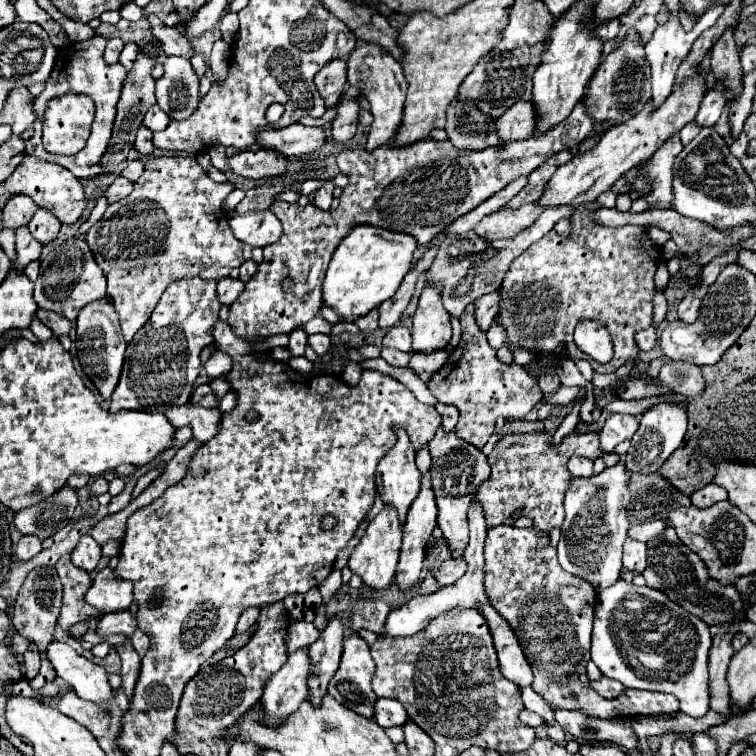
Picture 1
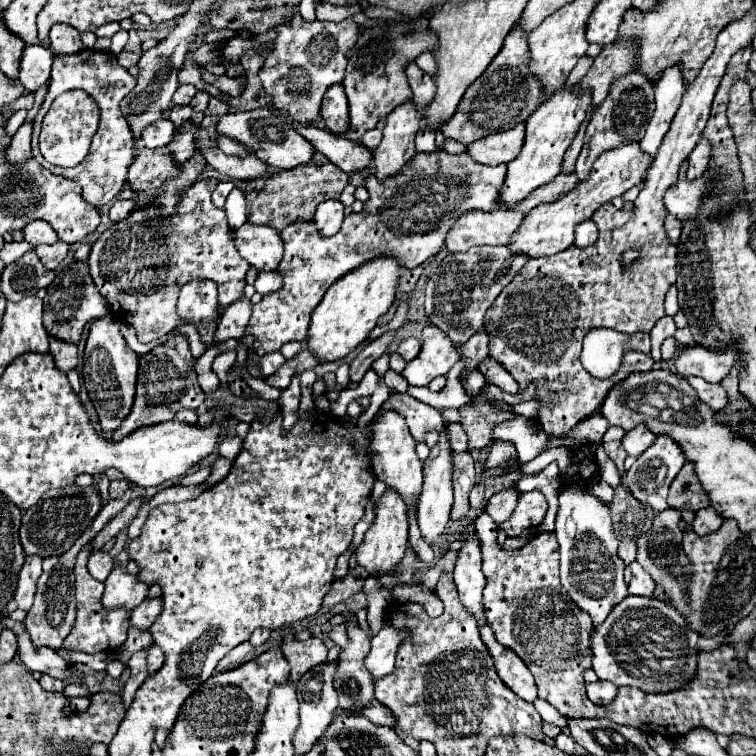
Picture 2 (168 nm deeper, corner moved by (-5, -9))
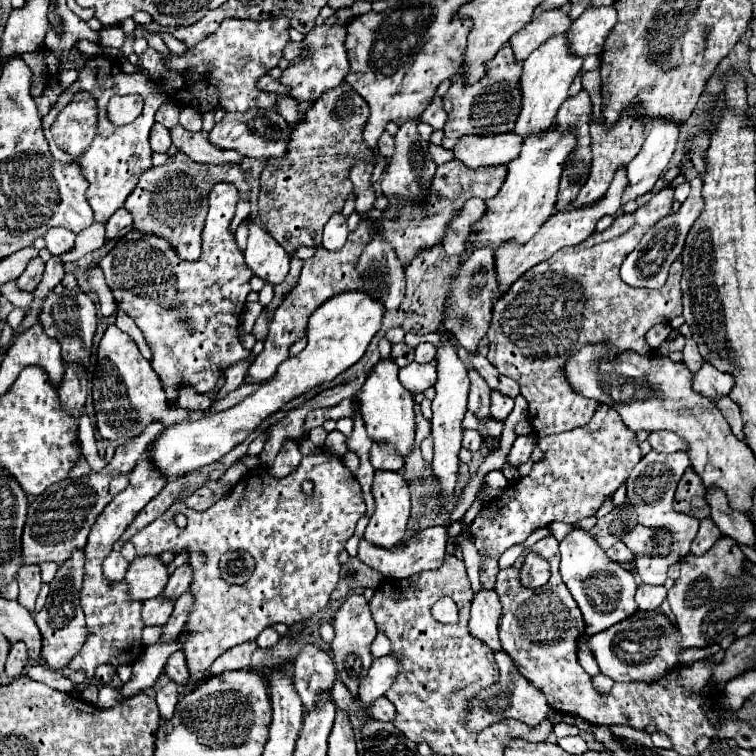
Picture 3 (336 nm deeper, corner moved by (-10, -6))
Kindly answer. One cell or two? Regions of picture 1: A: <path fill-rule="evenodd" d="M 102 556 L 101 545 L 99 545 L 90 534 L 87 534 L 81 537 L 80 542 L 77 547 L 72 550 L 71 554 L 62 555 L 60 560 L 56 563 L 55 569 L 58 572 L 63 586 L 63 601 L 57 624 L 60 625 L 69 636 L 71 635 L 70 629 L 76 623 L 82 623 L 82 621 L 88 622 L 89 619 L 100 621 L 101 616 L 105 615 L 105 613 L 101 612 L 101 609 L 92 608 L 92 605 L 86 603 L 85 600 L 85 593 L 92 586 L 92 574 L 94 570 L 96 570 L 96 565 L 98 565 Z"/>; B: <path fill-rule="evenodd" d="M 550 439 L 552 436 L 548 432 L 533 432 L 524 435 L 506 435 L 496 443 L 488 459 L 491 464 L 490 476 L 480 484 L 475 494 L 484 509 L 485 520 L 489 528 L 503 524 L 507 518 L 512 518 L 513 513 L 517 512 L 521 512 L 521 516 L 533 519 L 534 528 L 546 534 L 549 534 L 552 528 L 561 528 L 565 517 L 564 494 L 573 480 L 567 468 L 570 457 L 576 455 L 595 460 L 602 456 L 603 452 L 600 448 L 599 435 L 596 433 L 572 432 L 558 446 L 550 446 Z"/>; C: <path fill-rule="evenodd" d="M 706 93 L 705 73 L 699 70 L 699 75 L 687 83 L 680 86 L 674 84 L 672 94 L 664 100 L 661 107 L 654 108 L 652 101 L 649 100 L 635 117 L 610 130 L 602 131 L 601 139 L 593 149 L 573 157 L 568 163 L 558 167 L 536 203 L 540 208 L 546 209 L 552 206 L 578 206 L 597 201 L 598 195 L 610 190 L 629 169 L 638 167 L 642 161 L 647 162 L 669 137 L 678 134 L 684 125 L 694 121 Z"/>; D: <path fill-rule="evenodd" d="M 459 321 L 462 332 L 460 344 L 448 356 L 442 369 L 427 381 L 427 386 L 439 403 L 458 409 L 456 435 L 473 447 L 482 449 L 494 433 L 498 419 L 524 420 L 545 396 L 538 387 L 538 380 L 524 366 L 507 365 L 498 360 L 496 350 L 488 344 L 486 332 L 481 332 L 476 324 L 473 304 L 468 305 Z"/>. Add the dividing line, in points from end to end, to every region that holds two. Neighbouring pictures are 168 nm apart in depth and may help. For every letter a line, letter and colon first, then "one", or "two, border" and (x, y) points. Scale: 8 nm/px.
A: two, border (71, 554), (71, 561), (74, 564), (92, 573)
B: one
C: one
D: one

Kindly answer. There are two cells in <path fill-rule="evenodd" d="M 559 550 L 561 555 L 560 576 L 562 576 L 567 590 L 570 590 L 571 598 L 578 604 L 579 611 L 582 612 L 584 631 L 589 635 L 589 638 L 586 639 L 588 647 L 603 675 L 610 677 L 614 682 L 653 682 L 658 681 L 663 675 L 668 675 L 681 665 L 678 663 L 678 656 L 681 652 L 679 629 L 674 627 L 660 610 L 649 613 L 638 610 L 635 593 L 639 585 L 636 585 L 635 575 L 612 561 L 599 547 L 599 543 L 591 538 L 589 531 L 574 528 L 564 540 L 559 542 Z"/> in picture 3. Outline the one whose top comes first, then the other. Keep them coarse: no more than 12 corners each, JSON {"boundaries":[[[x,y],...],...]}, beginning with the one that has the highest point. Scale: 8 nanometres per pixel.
{"boundaries":[[[574,528],[560,576],[594,636],[636,614],[635,575]],[[660,610],[586,640],[614,682],[653,682],[681,665]]]}

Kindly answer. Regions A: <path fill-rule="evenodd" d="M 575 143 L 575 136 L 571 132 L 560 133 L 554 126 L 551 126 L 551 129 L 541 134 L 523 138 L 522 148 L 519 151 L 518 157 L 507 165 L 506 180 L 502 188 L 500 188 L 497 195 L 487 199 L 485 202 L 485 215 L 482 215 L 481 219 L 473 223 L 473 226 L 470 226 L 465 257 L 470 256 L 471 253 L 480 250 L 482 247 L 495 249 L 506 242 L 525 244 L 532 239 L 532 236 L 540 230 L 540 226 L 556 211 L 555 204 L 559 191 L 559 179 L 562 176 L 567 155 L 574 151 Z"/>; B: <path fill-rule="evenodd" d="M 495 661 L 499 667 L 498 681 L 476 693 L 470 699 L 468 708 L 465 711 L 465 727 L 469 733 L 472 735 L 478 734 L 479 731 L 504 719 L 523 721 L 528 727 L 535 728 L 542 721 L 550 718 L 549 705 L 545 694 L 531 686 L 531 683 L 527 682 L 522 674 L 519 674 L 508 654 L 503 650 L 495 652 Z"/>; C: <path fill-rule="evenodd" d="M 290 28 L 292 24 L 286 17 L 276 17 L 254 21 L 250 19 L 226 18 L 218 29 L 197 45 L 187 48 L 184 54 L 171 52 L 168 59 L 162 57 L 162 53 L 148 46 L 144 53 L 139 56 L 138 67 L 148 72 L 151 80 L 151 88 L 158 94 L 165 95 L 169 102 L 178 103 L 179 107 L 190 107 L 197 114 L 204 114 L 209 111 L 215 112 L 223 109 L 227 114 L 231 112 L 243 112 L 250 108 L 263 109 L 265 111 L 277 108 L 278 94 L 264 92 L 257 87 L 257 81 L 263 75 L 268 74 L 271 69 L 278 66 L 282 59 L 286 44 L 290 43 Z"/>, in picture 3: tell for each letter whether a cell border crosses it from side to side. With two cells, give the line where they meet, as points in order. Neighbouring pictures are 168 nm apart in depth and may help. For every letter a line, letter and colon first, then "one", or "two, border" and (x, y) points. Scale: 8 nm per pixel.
A: one
B: one
C: one

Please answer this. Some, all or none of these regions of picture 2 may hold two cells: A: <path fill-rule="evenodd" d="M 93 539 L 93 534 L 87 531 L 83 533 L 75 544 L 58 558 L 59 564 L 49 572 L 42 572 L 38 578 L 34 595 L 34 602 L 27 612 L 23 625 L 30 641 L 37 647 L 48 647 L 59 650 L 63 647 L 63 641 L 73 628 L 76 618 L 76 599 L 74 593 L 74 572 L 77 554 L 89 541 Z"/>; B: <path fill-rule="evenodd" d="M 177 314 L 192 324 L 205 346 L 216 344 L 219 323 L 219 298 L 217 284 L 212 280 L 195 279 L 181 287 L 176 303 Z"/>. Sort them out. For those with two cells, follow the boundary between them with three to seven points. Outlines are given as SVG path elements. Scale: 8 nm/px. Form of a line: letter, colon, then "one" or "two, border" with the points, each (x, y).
A: one
B: one

